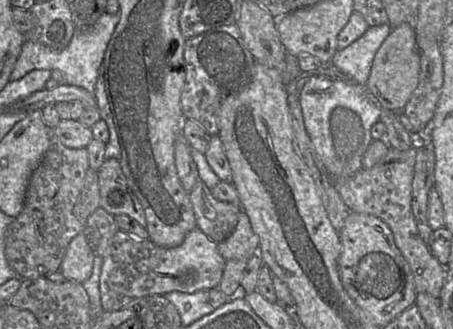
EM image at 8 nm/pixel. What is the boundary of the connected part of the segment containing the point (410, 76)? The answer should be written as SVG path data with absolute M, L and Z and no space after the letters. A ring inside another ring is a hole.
M403 23L393 29L376 52L366 87L372 93L375 104L391 111L402 111L417 87L420 73L420 51L415 29Z

